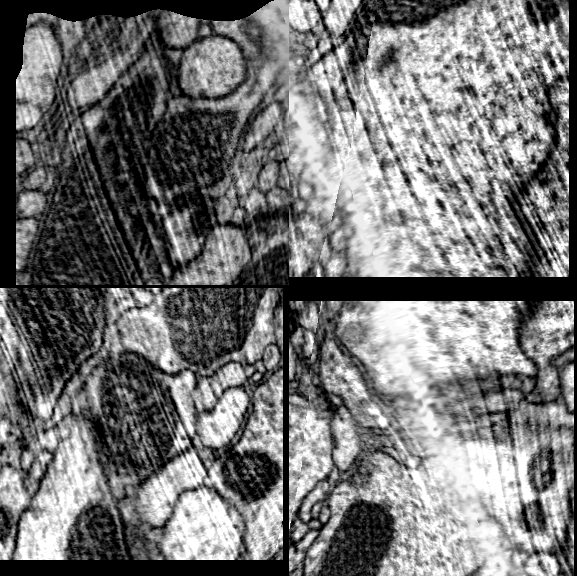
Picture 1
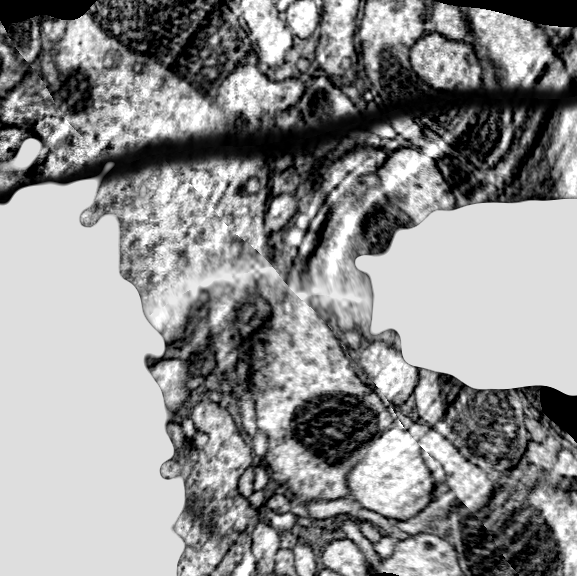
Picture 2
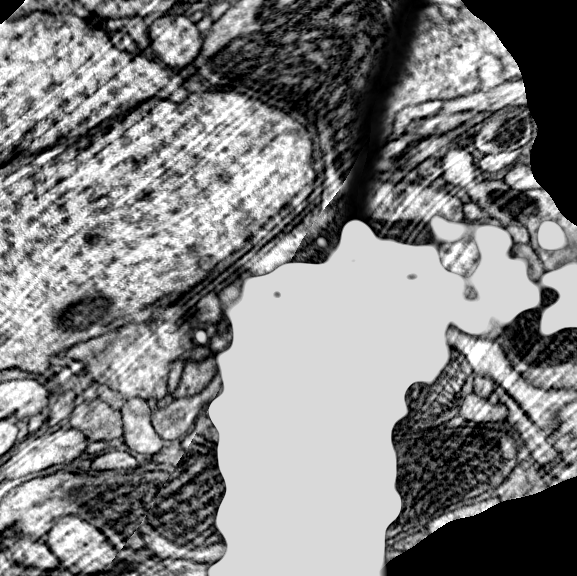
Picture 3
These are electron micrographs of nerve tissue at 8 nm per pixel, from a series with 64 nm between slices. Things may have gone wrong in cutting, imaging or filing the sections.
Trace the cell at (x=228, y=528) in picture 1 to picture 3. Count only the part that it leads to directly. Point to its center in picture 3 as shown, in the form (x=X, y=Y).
(x=467, y=268)

